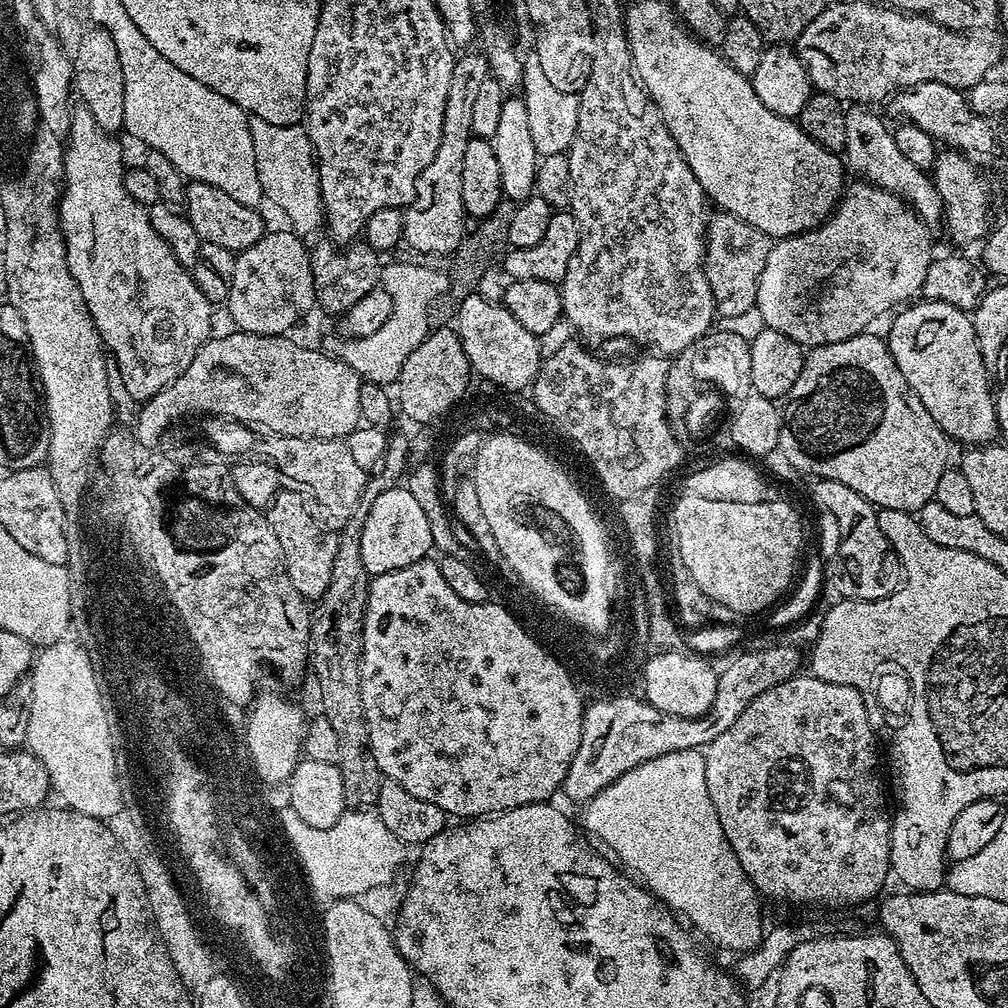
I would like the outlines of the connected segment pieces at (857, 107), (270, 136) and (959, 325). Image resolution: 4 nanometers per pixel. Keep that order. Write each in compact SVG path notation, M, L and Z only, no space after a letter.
M858 102L849 105L844 111L845 141L843 150L847 167L862 175L867 183L877 185L896 196L902 197L911 205L925 223L934 226L943 219L944 203L938 194L935 181L923 168L915 166L910 158L903 154L894 140L893 131L867 105Z
M249 116L250 138L254 138L254 162L258 166L258 182L262 182L265 197L273 200L284 211L286 219L300 236L308 236L311 232L321 231L324 219L324 203L320 197L320 174L316 167L316 158L312 151L312 139L308 137L307 127L300 124L290 126L274 126L257 116Z
M921 299L920 304L916 303L901 307L891 317L892 325L886 333L888 349L894 362L898 362L898 370L902 370L902 378L910 382L910 390L918 394L918 402L926 406L926 414L930 414L930 418L938 422L949 441L961 440L961 445L964 446L979 446L995 441L998 436L996 397L990 383L988 368L982 358L982 350L978 346L972 316L965 309L955 308L941 300Z

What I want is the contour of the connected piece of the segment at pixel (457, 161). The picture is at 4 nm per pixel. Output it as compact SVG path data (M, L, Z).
M483 51L456 56L454 74L450 78L450 94L446 98L446 114L442 122L442 142L438 146L438 154L434 154L434 158L416 181L416 197L402 212L403 243L408 243L416 252L448 258L464 241L466 213L462 202L462 158L466 155L466 146L474 138L470 126L474 98L478 95L478 86L482 86L488 75L488 58Z

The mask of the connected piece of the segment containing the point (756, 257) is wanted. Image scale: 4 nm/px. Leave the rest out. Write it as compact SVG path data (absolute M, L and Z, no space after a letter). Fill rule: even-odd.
M717 211L709 219L702 267L706 282L710 282L716 311L721 317L746 314L748 310L756 307L762 266L766 266L766 258L770 258L773 243L773 237L762 234L762 230L750 226L750 222L729 212Z

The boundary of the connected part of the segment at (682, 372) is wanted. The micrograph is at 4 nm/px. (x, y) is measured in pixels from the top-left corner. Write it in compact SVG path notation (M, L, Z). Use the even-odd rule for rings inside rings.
M709 330L671 357L666 378L666 410L673 426L681 423L693 397L701 390L715 390L724 398L749 395L752 392L750 341L723 330Z

